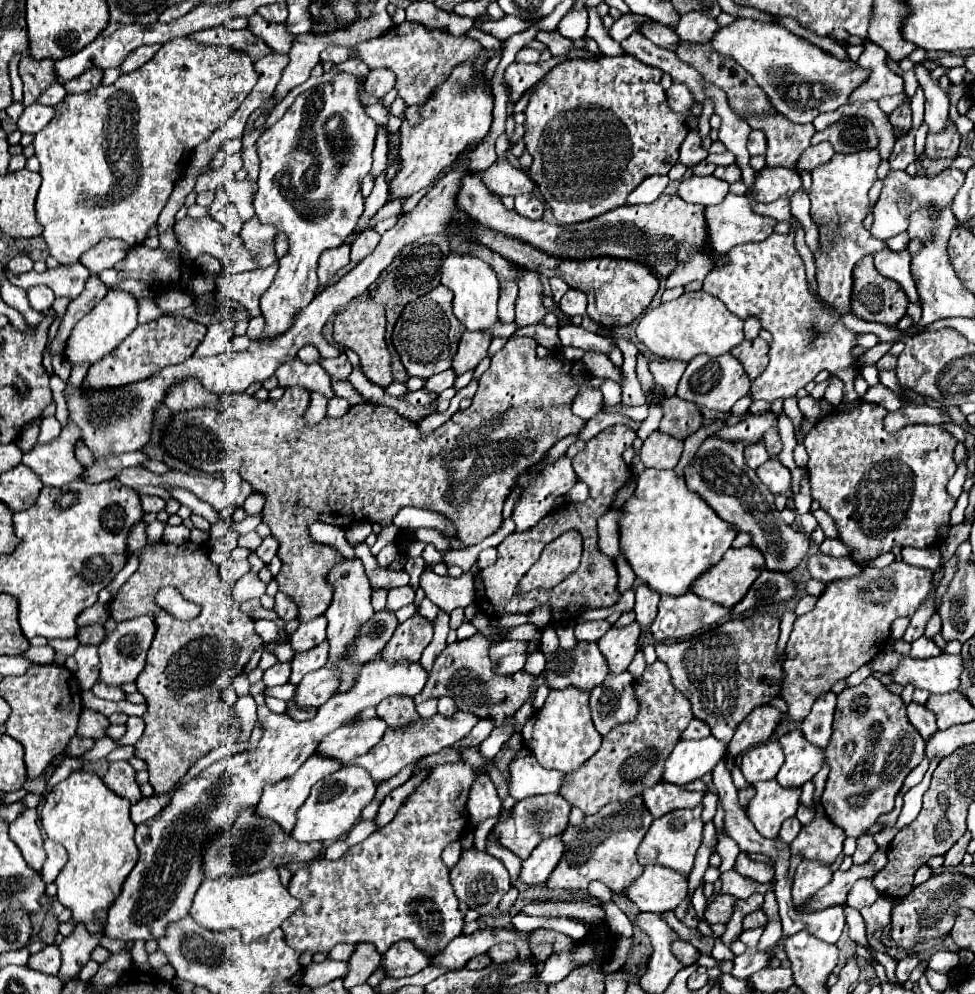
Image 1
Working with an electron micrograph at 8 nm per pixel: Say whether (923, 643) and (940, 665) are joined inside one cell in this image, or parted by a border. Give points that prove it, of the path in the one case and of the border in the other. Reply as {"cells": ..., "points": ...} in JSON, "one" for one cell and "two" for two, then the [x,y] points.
{"cells":"two","points":[[910,655],[913,658],[916,658],[917,660],[925,660],[925,658],[934,658],[935,656],[939,656],[939,654],[943,653]]}

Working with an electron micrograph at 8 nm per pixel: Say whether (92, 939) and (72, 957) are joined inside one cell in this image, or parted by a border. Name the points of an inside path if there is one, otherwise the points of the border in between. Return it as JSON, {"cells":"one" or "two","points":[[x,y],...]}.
{"cells":"one","points":[[82,949]]}

